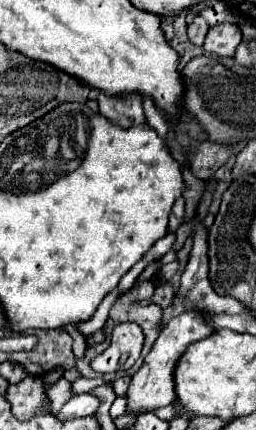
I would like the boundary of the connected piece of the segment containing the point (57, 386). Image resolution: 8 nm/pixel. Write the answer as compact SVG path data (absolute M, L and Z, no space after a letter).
M59 378L59 380L53 382L53 384L43 382L43 388L45 388L45 394L47 394L49 400L51 400L51 414L57 414L57 412L61 410L61 406L73 396L73 394L71 394L71 384L69 384L65 378Z

